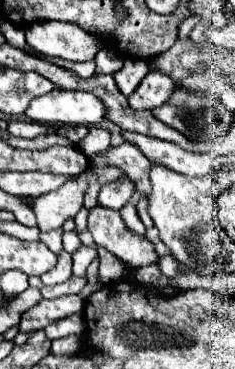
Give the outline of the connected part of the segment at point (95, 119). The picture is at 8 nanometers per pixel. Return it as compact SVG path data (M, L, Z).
M55 88L35 98L25 110L25 118L51 126L95 126L105 120L105 106L89 92Z

